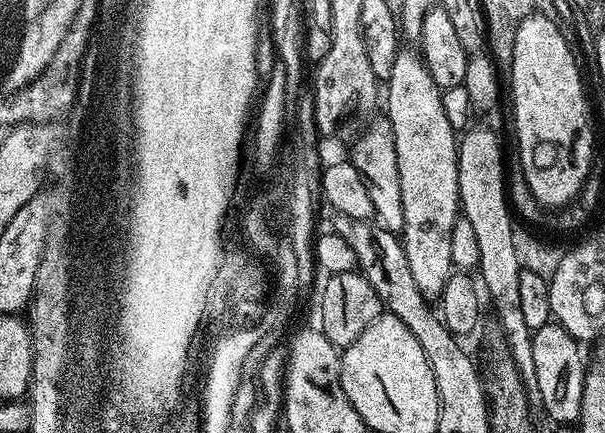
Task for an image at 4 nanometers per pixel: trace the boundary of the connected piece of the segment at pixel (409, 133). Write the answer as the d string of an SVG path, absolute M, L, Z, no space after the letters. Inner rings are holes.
M410 46L399 47L390 79L384 84L385 119L390 121L400 170L400 203L404 226L402 249L420 294L434 302L441 297L455 267L451 253L453 224L460 219L458 202L458 140L448 124L442 103L443 89L432 82L428 66Z

